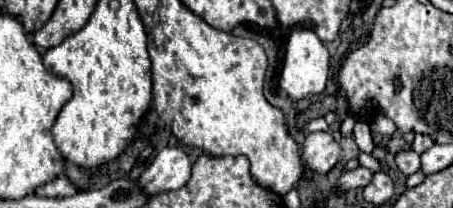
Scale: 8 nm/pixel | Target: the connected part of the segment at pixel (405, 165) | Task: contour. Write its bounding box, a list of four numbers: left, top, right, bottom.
[395,150,419,174]

